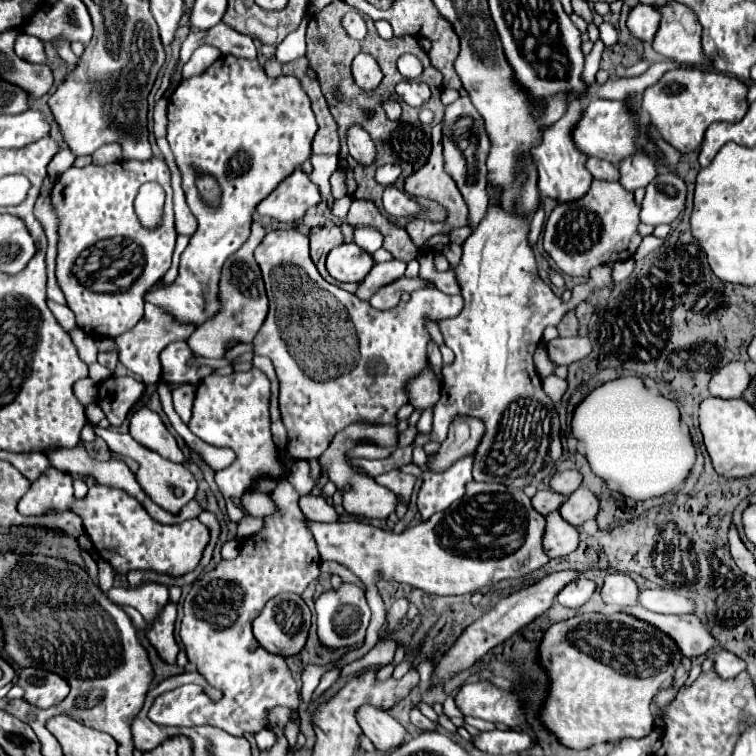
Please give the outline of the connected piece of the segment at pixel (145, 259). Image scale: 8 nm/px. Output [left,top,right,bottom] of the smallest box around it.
[51,157,176,338]

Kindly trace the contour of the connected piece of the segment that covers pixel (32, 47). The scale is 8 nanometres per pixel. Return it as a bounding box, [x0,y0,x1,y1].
[14,33,46,63]

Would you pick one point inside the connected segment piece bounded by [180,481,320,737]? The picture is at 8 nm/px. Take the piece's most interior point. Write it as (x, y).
(218, 612)

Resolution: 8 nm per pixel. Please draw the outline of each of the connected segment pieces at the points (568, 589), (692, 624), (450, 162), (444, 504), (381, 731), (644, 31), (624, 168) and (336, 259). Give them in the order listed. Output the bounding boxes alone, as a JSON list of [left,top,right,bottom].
[[556,577,596,607],[622,605,714,671],[442,95,488,229],[416,453,474,519],[358,705,410,753],[628,3,660,41],[618,153,656,191],[326,243,374,283]]

